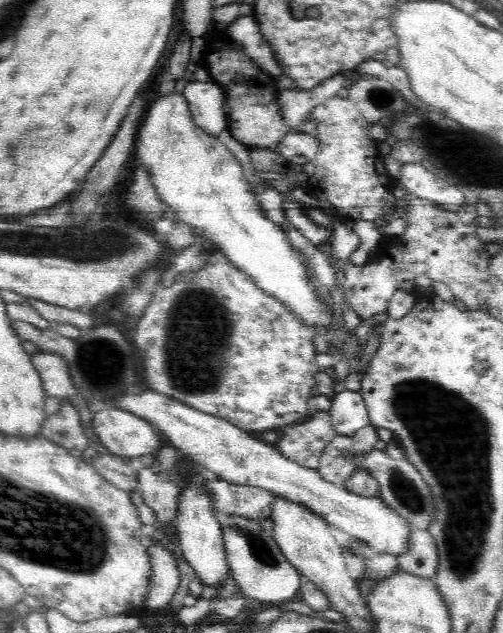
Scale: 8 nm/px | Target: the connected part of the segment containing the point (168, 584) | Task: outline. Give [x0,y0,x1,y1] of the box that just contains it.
[144,539,181,612]

